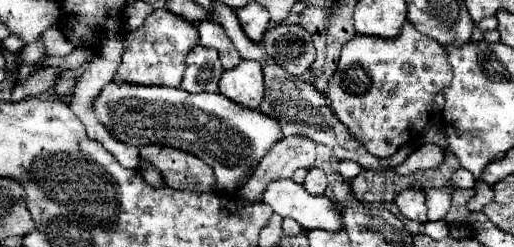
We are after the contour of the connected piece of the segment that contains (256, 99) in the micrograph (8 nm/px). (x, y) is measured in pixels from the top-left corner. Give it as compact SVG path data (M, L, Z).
M241 61L235 69L227 69L219 79L219 93L249 109L259 107L263 91L263 67L259 61Z

